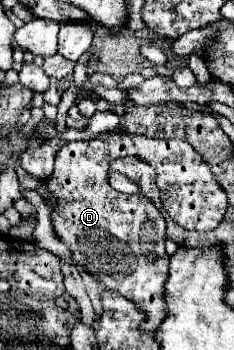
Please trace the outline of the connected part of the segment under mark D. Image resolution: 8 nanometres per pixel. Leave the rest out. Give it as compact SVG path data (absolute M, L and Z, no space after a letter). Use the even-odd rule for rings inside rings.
M106 131L100 133L94 139L88 141L68 141L56 151L56 163L54 163L54 173L46 181L48 193L56 199L56 207L50 207L52 215L52 225L62 243L66 243L72 251L72 261L88 271L92 277L102 283L104 289L118 291L126 299L138 303L142 311L148 313L146 329L152 331L156 329L164 315L166 315L166 301L164 301L164 291L166 291L166 279L168 279L168 267L170 267L170 257L164 249L166 243L166 219L162 213L156 209L156 205L146 199L144 195L128 195L118 193L112 189L108 183L106 175L106 165L122 155L142 155L142 151L150 151L150 155L198 155L196 149L190 147L186 141L176 141L176 139L150 139L146 135L122 135L122 131Z

